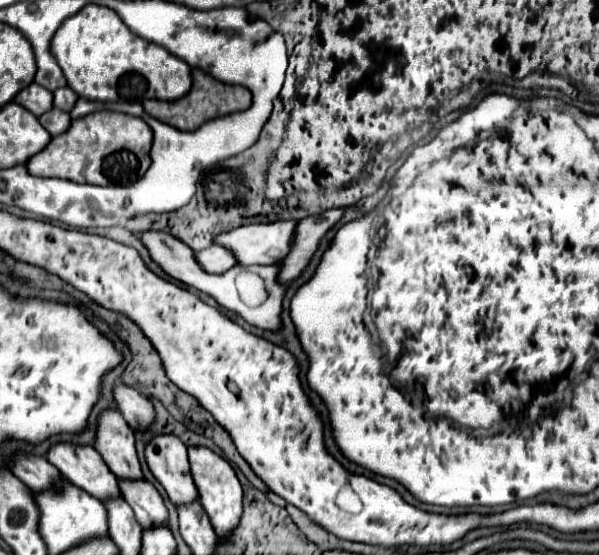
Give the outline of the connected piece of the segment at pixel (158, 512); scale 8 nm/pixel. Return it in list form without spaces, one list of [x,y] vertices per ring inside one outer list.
[[[119,479],[119,491],[121,497],[125,497],[125,501],[135,511],[135,517],[143,529],[167,523],[167,509],[163,505],[163,499],[149,481]]]

